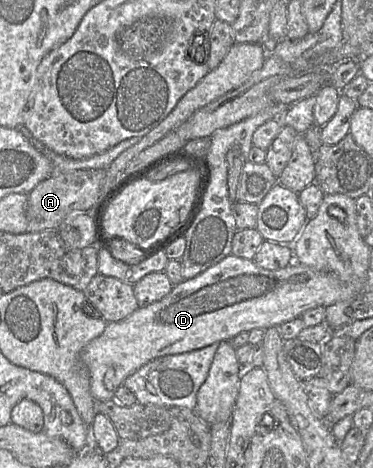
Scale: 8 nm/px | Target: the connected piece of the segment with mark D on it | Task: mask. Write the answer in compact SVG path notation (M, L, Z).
M230 254L196 277L174 285L163 299L138 308L122 321L107 323L104 332L90 341L80 353L80 360L89 374L91 395L97 402L112 400L116 390L127 377L155 358L190 352L221 341L230 341L244 331L279 327L288 321L301 318L307 310L319 306L327 307L341 301L341 293L342 282L335 274L318 271L302 264L267 270L253 260Z

